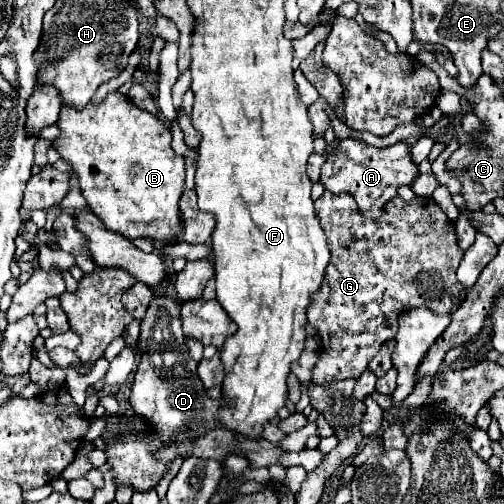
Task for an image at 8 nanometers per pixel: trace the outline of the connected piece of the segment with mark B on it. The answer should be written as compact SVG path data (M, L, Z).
M113 91L107 93L101 103L91 101L85 109L63 105L57 127L61 133L53 141L53 149L65 163L71 165L89 209L105 223L105 227L125 235L131 241L137 237L171 239L181 233L179 199L185 185L185 161L173 151L171 131L157 115L139 109L129 95Z

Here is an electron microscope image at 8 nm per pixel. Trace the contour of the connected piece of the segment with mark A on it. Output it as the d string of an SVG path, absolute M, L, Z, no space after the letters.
M343 139L337 143L337 147L327 155L327 161L321 169L319 181L323 187L331 193L347 191L355 197L361 213L365 217L381 217L383 205L397 195L397 187L411 185L411 181L417 177L419 169L411 161L409 147L405 143L395 143L393 147L377 148L357 141L357 139Z

